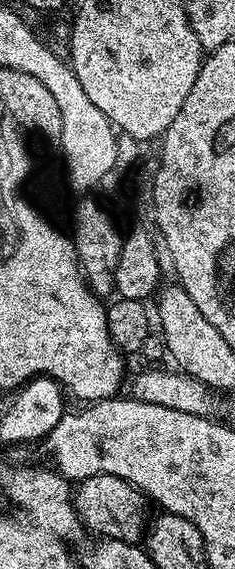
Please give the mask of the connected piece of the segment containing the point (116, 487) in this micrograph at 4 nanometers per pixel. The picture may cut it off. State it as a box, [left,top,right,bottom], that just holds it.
[73,474,148,544]

